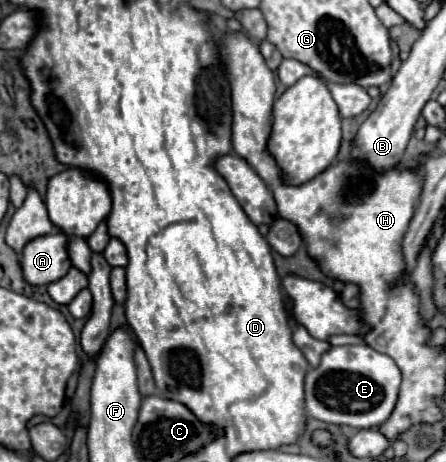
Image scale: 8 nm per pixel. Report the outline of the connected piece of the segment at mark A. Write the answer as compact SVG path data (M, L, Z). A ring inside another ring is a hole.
M52 232L40 236L38 240L30 240L20 256L22 276L32 286L48 286L70 270L70 258L66 250L66 234Z

